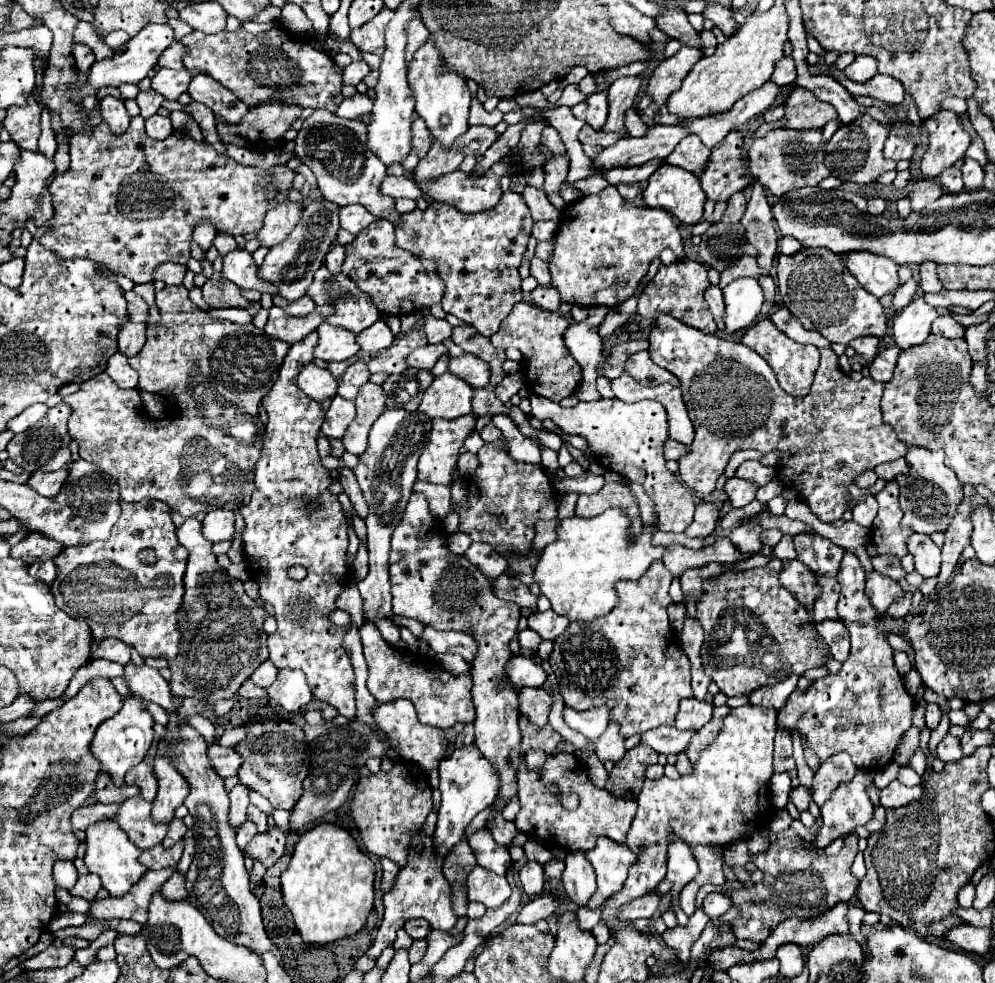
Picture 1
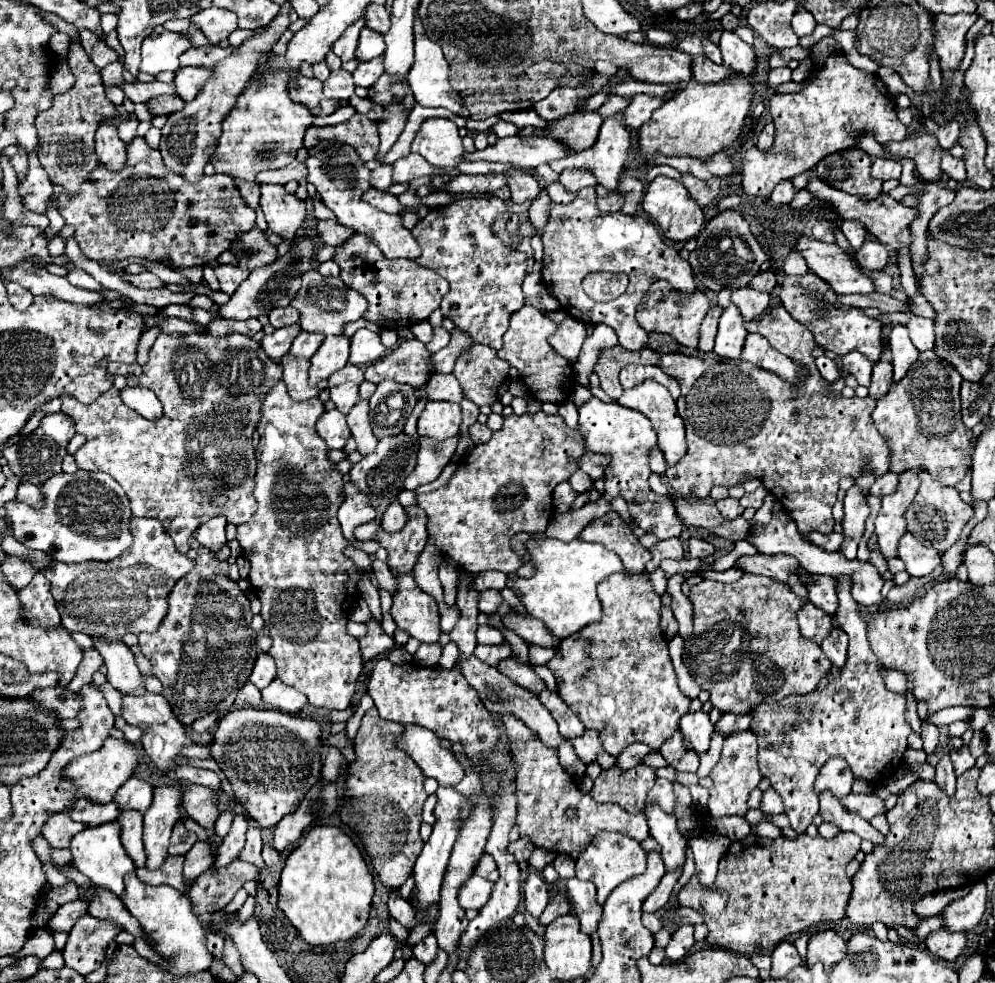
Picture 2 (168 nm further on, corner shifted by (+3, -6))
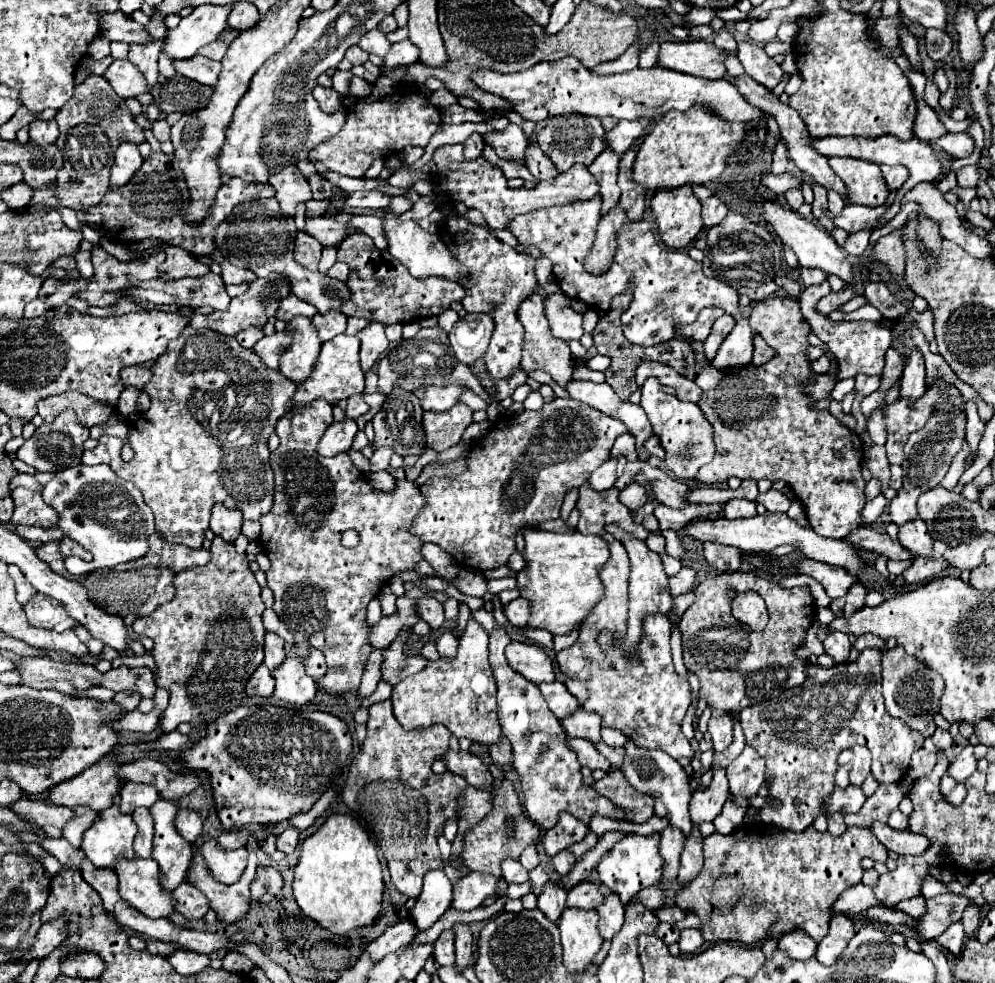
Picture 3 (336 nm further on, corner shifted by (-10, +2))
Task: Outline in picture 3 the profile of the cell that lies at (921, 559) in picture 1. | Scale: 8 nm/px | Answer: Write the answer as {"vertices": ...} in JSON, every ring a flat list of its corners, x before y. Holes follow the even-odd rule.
{"vertices":[[914,519,914,521,908,521,904,527,900,527,900,533,898,533,898,541,900,545,904,545,908,551,912,551,912,555,932,555,932,547,934,547,934,541,932,537,928,535,928,529,926,529,926,523,922,519]]}

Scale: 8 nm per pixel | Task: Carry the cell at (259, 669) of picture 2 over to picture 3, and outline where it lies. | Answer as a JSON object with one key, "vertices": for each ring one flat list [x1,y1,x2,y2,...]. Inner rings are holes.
{"vertices":[[266,633,264,641,264,665,274,671,280,667,280,661,284,661,284,639,280,639,276,633]]}

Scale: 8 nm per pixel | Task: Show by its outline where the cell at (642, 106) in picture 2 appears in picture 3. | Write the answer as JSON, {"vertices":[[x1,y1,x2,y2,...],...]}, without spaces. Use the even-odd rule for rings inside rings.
{"vertices":[[634,119,634,121,618,121,618,125,606,133,606,139,608,139,608,145,618,151,618,153,626,153,632,145,632,141,636,137,642,135,642,131,646,127,650,127,654,121,652,119]]}

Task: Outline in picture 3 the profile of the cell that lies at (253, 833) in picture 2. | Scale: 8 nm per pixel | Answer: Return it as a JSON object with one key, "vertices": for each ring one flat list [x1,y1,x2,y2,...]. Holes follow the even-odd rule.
{"vertices":[[258,867,256,869,256,879,250,885,252,891,252,901,260,899,264,893,272,893,276,895,282,889,284,881,280,877,280,873,274,867]]}

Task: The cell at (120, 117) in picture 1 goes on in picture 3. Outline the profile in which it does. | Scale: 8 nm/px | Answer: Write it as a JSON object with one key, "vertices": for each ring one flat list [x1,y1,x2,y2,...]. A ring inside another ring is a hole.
{"vertices":[[120,143,114,155,112,163,112,173,110,173,110,185,124,185,132,179,132,175,140,169,142,165,142,155,138,151,136,143]]}

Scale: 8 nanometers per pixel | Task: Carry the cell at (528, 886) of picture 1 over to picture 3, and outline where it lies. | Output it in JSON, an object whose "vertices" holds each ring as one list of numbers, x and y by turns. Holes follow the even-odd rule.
{"vertices":[[548,881,542,887,542,893,538,897,538,909,550,921,558,921,558,917,564,911,564,907,566,907,566,889,560,887,556,881]]}

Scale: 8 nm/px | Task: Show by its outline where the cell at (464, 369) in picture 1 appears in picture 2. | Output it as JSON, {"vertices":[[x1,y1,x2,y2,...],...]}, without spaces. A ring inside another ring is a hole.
{"vertices":[[435,373,425,387,425,397,427,397,427,401,459,403,463,399,463,389,459,387,459,381,455,379,453,373,451,375]]}

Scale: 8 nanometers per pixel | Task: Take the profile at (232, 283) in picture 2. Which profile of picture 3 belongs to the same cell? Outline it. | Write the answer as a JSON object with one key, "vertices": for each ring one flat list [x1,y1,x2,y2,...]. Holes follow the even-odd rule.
{"vertices":[[228,259,222,263,222,281,228,283,250,283,256,279,256,273,248,271,248,269,240,269,232,263,228,263]]}

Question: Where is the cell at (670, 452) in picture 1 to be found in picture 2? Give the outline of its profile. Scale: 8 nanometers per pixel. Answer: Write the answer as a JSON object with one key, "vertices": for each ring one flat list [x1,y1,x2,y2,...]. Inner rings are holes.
{"vertices":[[653,447,653,449,651,449,649,467,651,467,651,471,653,471,653,473,665,473,667,465,665,465,665,459,663,459,663,453,659,451,659,447]]}

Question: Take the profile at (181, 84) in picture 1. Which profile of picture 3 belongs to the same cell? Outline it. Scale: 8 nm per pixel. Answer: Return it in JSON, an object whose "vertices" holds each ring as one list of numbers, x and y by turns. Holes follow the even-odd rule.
{"vertices":[[128,59,122,61,114,61,104,77,110,81,110,85,114,87,114,91,120,97,136,97,142,93,152,93,154,85,148,87,148,83,144,83,144,75,140,75,140,71,136,71,136,65,130,63]]}

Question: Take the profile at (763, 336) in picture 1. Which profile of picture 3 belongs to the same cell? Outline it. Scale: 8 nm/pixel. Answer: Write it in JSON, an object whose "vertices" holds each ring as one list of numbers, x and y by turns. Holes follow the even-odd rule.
{"vertices":[[754,335,754,365,762,365,762,363,766,363,768,359,772,359,774,357,774,349,764,341,764,337,762,335]]}

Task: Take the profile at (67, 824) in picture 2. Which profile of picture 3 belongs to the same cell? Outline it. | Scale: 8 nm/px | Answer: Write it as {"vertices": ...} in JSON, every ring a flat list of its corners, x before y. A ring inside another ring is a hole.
{"vertices":[[26,795,20,801,16,801,10,809,14,813,20,813,24,819,40,825,40,829,44,833,48,833,50,837,62,837,64,823,70,823,72,815,74,815,74,811,70,807,46,805,42,801,32,801]]}

